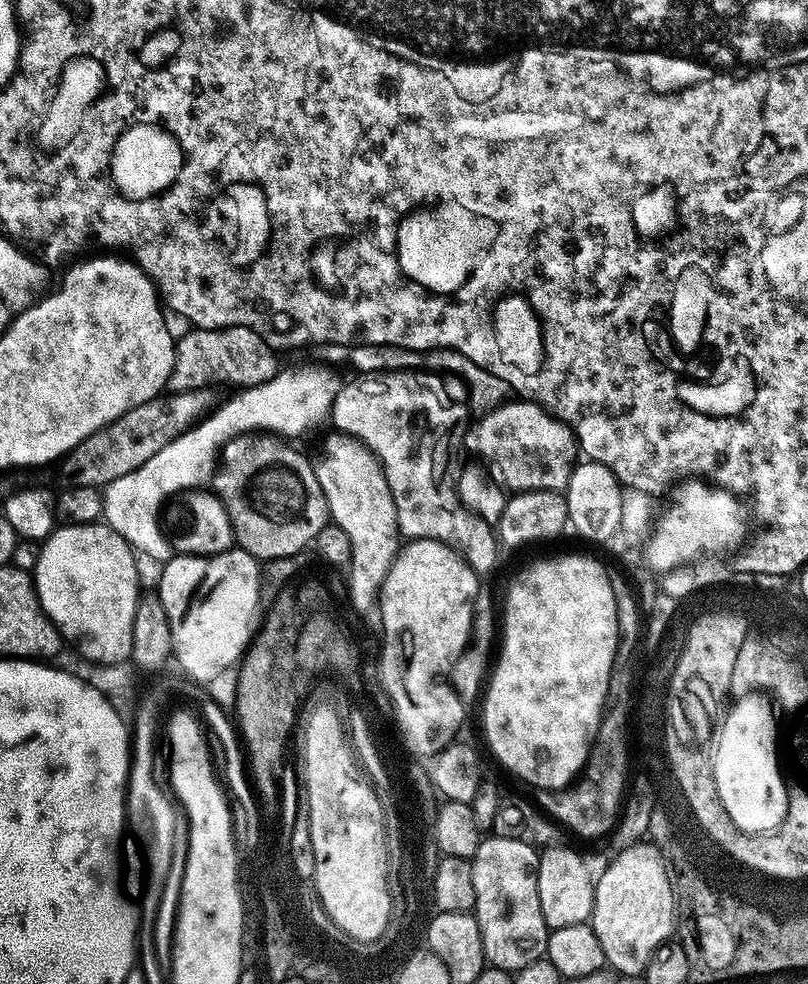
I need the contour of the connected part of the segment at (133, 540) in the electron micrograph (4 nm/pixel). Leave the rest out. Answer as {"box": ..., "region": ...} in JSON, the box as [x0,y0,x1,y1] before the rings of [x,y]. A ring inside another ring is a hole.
{"box":[103,368,341,562],"region":[[[304,368],[301,372],[277,371],[270,382],[262,382],[253,388],[241,388],[224,405],[213,407],[210,414],[205,415],[199,422],[185,429],[180,435],[175,436],[154,458],[150,458],[142,466],[138,466],[130,474],[122,474],[114,482],[110,482],[103,489],[104,515],[109,528],[121,536],[127,544],[132,545],[137,553],[149,556],[152,560],[167,562],[174,555],[172,541],[165,529],[162,527],[162,509],[173,498],[189,491],[200,490],[204,484],[213,479],[218,472],[218,453],[229,441],[235,440],[245,434],[284,434],[280,432],[304,432],[307,428],[312,428],[315,424],[320,424],[329,419],[332,411],[332,403],[336,397],[336,392],[340,389],[341,381],[336,380],[336,376],[326,369]]]}

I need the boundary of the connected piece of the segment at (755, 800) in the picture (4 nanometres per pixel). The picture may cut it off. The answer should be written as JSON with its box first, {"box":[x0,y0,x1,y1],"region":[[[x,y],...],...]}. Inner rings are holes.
{"box":[710,696,790,833],"region":[[[751,696],[737,699],[726,714],[728,717],[721,724],[719,721],[710,748],[718,798],[742,831],[775,833],[787,818],[790,797],[789,785],[784,785],[784,772],[778,763],[777,713],[767,697]]]}

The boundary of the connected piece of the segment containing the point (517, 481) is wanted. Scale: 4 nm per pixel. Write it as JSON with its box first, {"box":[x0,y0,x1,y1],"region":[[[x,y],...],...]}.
{"box":[472,398,578,494],"region":[[[512,398],[477,420],[480,421],[472,428],[472,448],[488,460],[487,467],[497,484],[512,494],[567,489],[572,469],[578,463],[576,436],[547,408],[527,398]]]}

